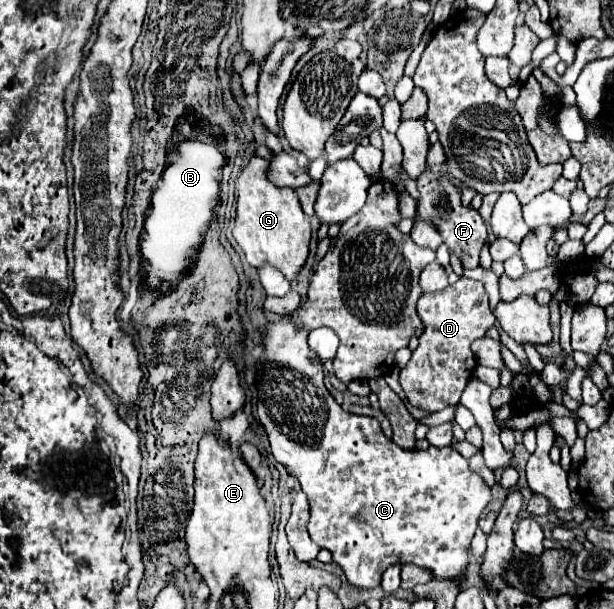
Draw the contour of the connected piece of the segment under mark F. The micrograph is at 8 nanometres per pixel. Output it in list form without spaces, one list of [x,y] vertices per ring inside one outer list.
[[[428,168],[426,172],[422,172],[418,176],[416,182],[418,182],[420,198],[418,198],[418,208],[416,208],[414,220],[432,224],[438,230],[438,234],[442,236],[442,242],[448,246],[448,250],[460,258],[464,268],[468,268],[468,270],[478,268],[480,250],[486,244],[486,236],[488,236],[488,228],[486,228],[482,216],[478,214],[478,210],[462,204],[460,188],[452,182],[452,178],[446,172],[434,172]]]

